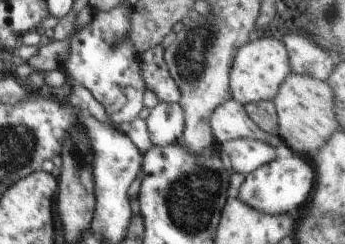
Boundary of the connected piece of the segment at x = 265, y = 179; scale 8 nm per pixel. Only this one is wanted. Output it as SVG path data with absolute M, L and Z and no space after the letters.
M298 153L279 154L271 163L247 174L246 181L240 187L238 198L249 207L269 214L291 215L310 195L315 181L315 174L310 165L298 157Z

